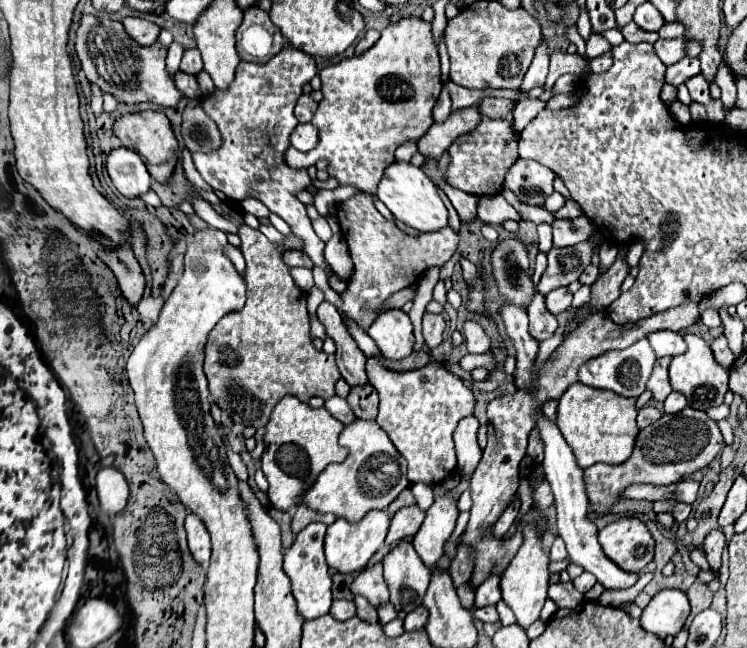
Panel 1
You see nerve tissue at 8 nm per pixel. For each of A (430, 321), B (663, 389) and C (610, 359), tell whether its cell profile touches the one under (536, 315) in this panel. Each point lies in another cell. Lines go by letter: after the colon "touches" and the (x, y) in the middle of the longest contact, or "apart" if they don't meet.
A: apart
B: apart
C: apart

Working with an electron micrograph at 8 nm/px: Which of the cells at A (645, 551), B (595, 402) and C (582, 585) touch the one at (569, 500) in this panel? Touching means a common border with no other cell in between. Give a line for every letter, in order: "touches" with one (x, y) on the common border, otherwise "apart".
A: touches (612, 561)
B: touches (569, 446)
C: touches (591, 573)

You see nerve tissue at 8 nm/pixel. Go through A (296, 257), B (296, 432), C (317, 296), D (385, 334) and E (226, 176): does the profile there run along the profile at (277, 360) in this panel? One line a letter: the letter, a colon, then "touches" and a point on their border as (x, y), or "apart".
A: touches (285, 252)
B: touches (280, 400)
C: touches (306, 304)
D: apart
E: touches (300, 238)

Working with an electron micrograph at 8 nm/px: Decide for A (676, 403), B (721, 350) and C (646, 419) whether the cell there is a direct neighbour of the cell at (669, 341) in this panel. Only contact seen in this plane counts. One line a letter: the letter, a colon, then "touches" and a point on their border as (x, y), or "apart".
A: apart
B: apart
C: apart

